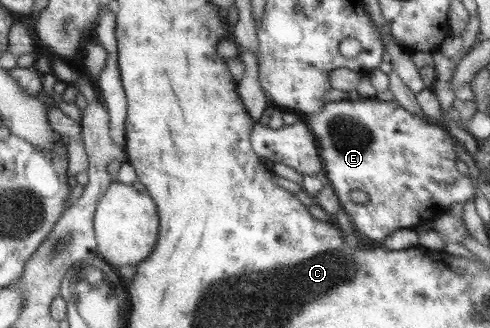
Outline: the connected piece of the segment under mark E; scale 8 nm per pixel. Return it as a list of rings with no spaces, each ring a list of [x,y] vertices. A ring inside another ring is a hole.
[[[360,97],[353,102],[348,99],[326,102],[316,114],[304,117],[303,121],[318,145],[322,171],[335,192],[340,208],[347,214],[359,235],[382,241],[395,230],[412,229],[440,218],[444,213],[448,213],[451,204],[464,203],[474,193],[467,172],[455,167],[457,158],[454,142],[448,131],[426,122],[419,116],[409,114],[395,100],[384,102],[375,97]],[[351,190],[363,190],[368,200],[365,203],[351,201]]]

